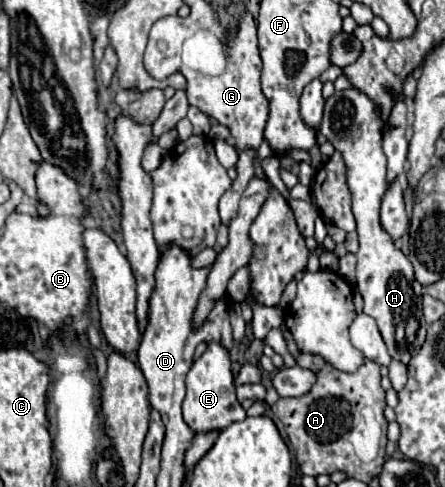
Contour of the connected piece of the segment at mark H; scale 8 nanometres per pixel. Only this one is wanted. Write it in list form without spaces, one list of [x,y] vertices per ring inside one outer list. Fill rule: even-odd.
[[[345,89],[345,91],[335,91],[327,103],[325,103],[325,113],[323,113],[323,121],[321,121],[321,133],[327,137],[329,143],[333,143],[333,147],[337,151],[343,153],[345,165],[347,165],[347,183],[353,195],[353,215],[357,219],[357,233],[359,233],[359,251],[357,251],[357,289],[363,295],[365,301],[365,313],[371,315],[377,325],[379,331],[383,335],[383,341],[389,349],[389,355],[405,365],[409,365],[409,361],[417,355],[419,351],[419,323],[423,321],[423,313],[421,313],[421,283],[415,281],[413,277],[413,267],[409,263],[409,259],[395,249],[391,237],[383,231],[381,223],[379,223],[379,207],[381,207],[381,197],[385,195],[387,183],[385,183],[385,169],[387,169],[387,159],[383,157],[383,149],[381,149],[381,127],[383,123],[379,121],[377,109],[373,105],[373,101],[369,97],[365,97],[363,93],[359,93],[357,89]]]

